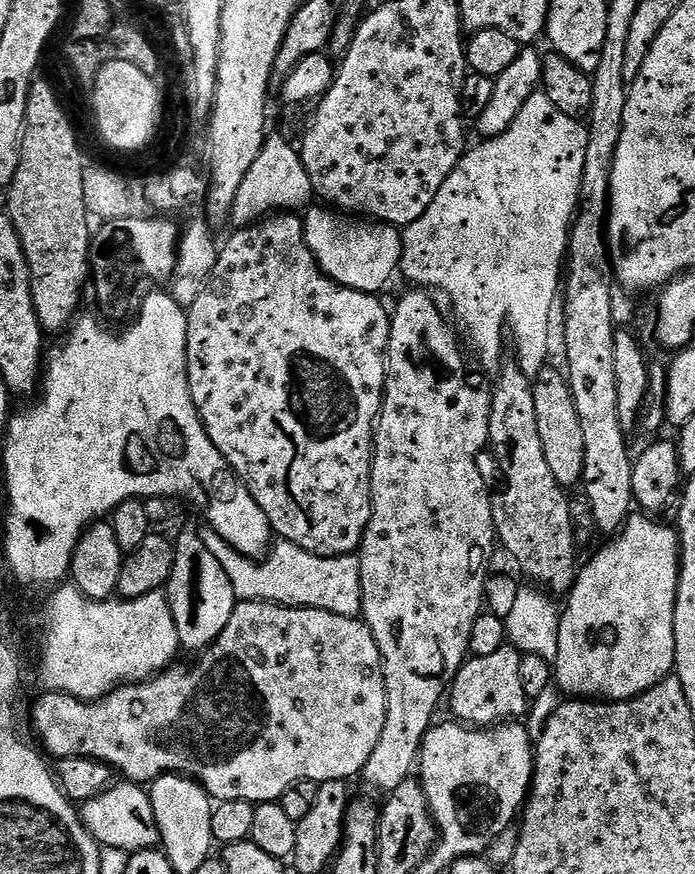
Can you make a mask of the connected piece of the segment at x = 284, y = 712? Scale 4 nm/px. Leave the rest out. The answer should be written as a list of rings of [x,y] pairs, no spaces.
[[[241,599],[226,630],[216,639],[193,668],[169,666],[159,674],[139,682],[121,684],[109,692],[103,700],[89,702],[76,696],[67,696],[65,692],[45,691],[44,696],[36,700],[32,708],[32,728],[41,740],[43,751],[52,758],[65,756],[85,756],[91,760],[101,760],[108,764],[121,777],[141,786],[157,780],[159,776],[179,774],[191,776],[206,789],[213,801],[245,800],[251,804],[271,804],[279,801],[282,794],[291,788],[303,785],[303,780],[313,780],[319,786],[328,780],[351,781],[352,776],[359,777],[364,771],[374,746],[378,746],[378,737],[382,726],[386,726],[386,682],[384,681],[384,661],[380,659],[378,642],[363,619],[354,616],[339,616],[317,608],[287,608],[281,604],[268,604],[265,600]]]

